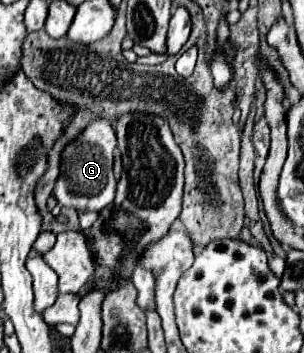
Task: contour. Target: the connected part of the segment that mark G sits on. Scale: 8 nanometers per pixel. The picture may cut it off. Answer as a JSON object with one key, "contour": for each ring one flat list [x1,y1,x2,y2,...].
{"contour":[[96,117,88,123,88,127,74,139,70,141,60,159,60,175,54,185,54,199,62,207,70,209,80,209,80,211,100,211,106,205,112,203,114,191,116,191,116,179,112,173,112,163,114,163,114,149,116,149,116,133,108,119]]}

